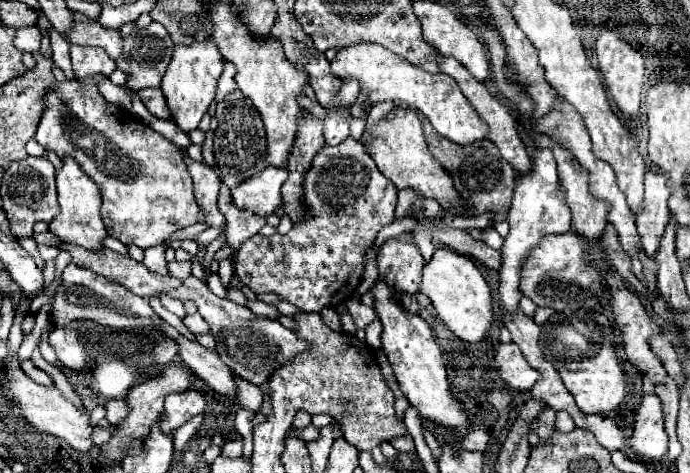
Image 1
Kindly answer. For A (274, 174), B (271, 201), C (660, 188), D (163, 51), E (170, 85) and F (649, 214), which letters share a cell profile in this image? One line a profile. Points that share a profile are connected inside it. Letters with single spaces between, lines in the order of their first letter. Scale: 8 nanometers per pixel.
A B
C F
D
E

